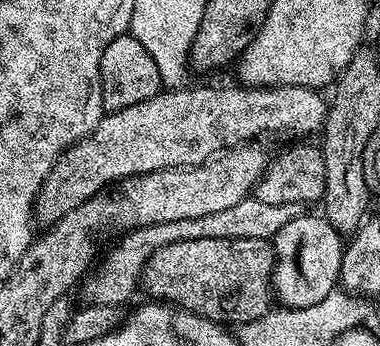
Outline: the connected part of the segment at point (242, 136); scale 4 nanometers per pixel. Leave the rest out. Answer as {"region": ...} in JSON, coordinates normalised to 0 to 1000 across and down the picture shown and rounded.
{"region":[[[524,246],[516,257],[492,257],[495,251],[474,251],[447,263],[421,263],[411,280],[382,286],[382,298],[361,298],[350,309],[329,309],[305,327],[282,327],[261,347],[261,364],[234,387],[232,396],[216,396],[197,419],[184,419],[174,436],[150,460],[150,471],[139,483],[139,494],[129,494],[129,506],[118,517],[118,529],[108,540],[103,569],[92,578],[89,636],[105,639],[105,653],[121,656],[137,650],[150,633],[161,633],[161,621],[182,621],[182,610],[192,610],[203,598],[213,598],[213,587],[224,587],[239,569],[253,569],[261,558],[274,555],[284,540],[300,538],[324,520],[326,512],[350,512],[358,500],[400,500],[416,488],[487,488],[508,477],[534,477],[542,465],[561,454],[574,454],[579,442],[624,431],[634,419],[679,410],[682,396],[692,396],[700,384],[737,384],[745,396],[776,396],[766,402],[808,402],[816,384],[837,387],[847,376],[850,355],[861,344],[863,295],[847,266],[826,257],[805,257],[803,251],[771,251],[768,246],[729,246],[711,257],[666,257],[658,251],[626,251],[629,257],[563,257],[555,246]]]}

